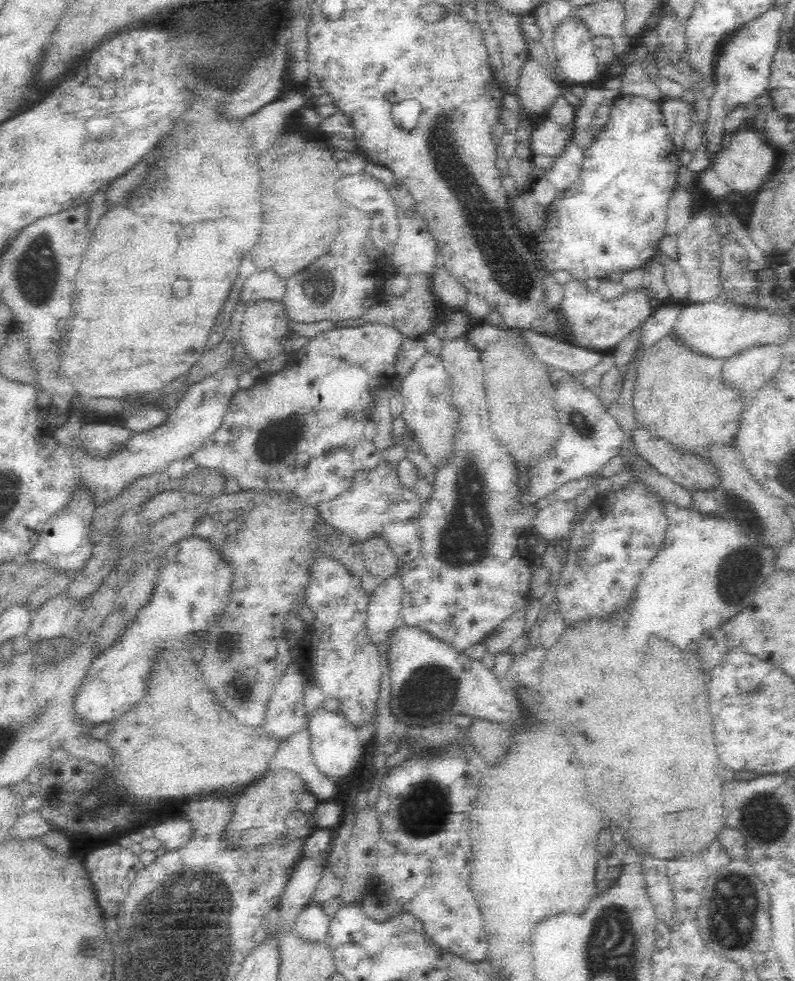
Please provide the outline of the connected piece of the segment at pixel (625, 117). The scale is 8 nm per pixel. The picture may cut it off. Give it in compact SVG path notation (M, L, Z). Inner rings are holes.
M620 95L616 98L613 107L611 108L611 117L607 122L605 129L597 137L596 140L585 150L583 156L583 165L579 176L572 182L572 184L561 192L561 195L556 200L556 204L551 204L545 213L544 228L540 232L534 234L534 244L530 244L530 252L534 250L534 260L536 266L544 271L544 274L551 274L555 270L564 270L571 276L571 280L578 279L606 279L612 272L619 272L624 274L628 271L640 269L648 264L659 250L658 244L660 240L666 236L665 218L666 206L668 206L668 198L676 186L676 179L678 178L679 162L676 158L676 152L669 140L667 128L663 117L661 105L657 101L649 101L642 97L635 97L630 95Z

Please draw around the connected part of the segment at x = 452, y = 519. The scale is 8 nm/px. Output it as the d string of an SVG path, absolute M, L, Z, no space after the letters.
M463 335L443 344L440 358L448 375L449 400L454 411L452 434L444 460L438 465L433 491L428 499L423 499L419 516L420 556L411 563L402 564L399 570L401 610L398 618L401 623L422 628L454 650L463 652L468 646L480 644L504 619L527 607L531 577L528 562L532 556L526 549L526 538L532 530L537 508L509 510L521 488L516 485L514 458L502 452L490 430L479 352L468 345Z

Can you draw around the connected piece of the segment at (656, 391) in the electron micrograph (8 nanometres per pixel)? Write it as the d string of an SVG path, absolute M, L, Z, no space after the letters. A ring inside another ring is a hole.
M662 338L650 350L642 350L636 364L637 377L634 382L634 418L638 429L644 429L653 442L662 442L676 450L696 456L702 456L698 450L708 450L712 444L734 440L738 432L740 414L744 408L742 394L730 388L720 386L720 368L724 360L712 360L704 356L693 355L680 344L674 344L669 338Z

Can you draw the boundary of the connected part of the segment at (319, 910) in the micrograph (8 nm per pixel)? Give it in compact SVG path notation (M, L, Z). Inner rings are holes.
M313 902L296 919L294 934L304 943L325 942L330 921L321 904Z

